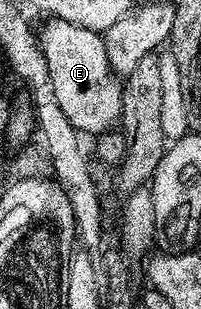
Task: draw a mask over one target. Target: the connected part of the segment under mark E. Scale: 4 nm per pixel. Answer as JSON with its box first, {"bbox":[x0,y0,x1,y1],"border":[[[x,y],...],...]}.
{"bbox":[39,17,122,136],"border":[[[50,17],[45,27],[39,30],[40,49],[46,56],[47,69],[55,84],[55,97],[60,108],[60,117],[70,122],[75,129],[86,135],[98,136],[112,131],[121,121],[122,79],[111,68],[107,60],[105,39],[100,33],[81,28],[62,18]]]}

